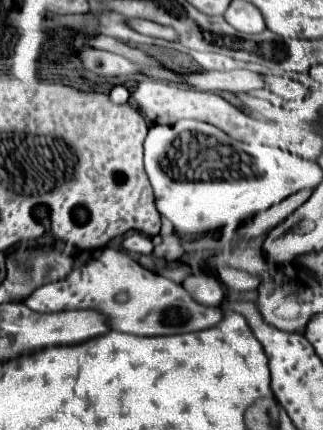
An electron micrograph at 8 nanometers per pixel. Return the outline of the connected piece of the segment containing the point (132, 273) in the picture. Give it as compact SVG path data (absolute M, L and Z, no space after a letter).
M111 247L79 251L73 271L63 281L47 283L35 289L35 293L31 293L25 303L29 309L39 313L97 309L107 315L109 327L113 331L133 335L175 335L203 331L215 327L223 319L221 307L199 305L179 283L173 283L171 279L141 267L129 255Z

